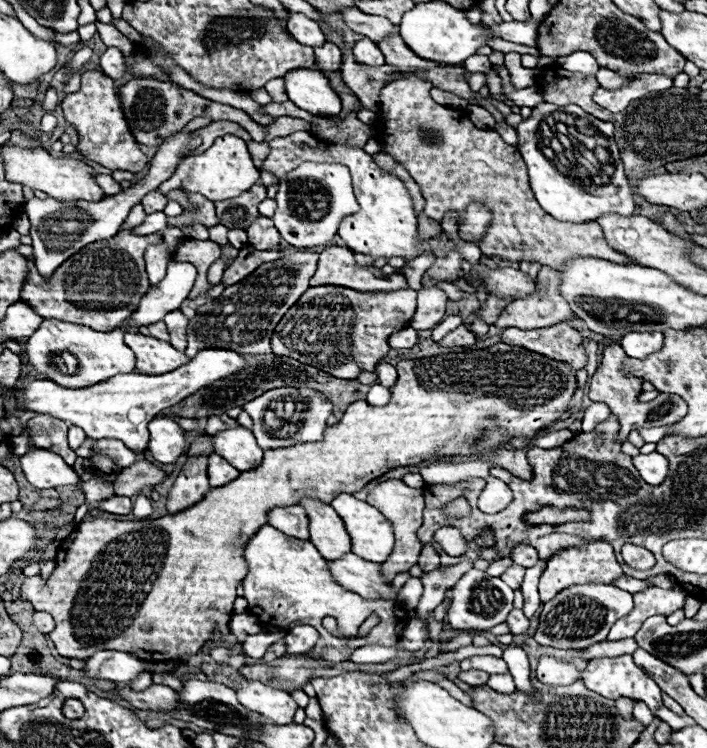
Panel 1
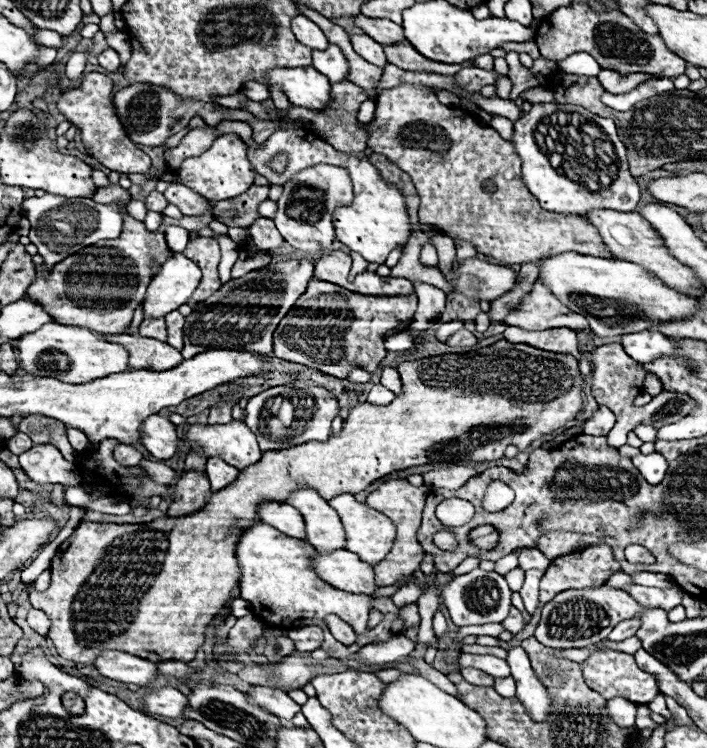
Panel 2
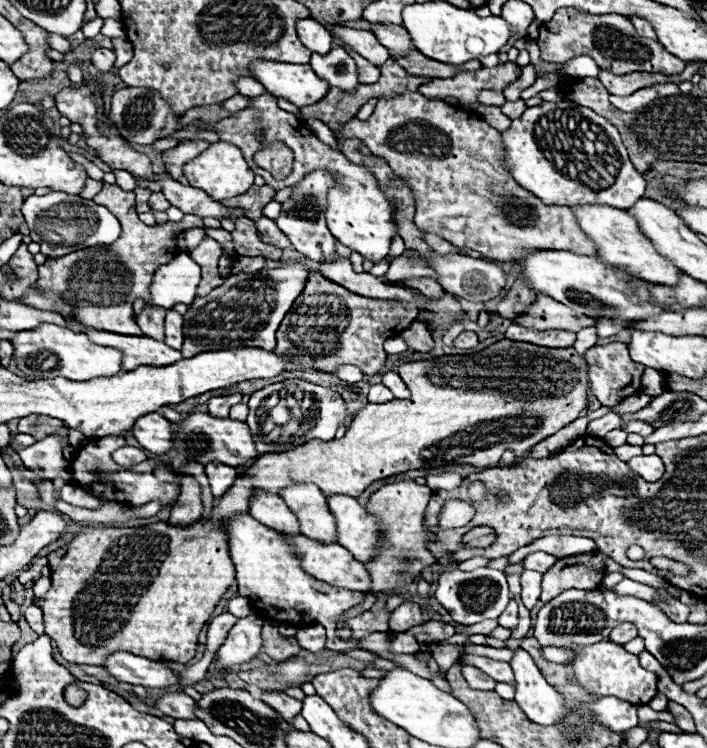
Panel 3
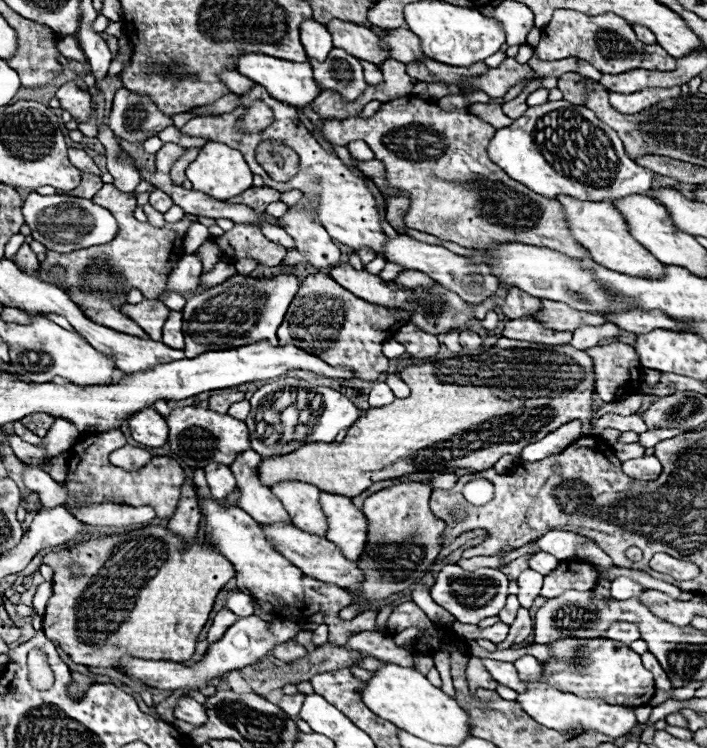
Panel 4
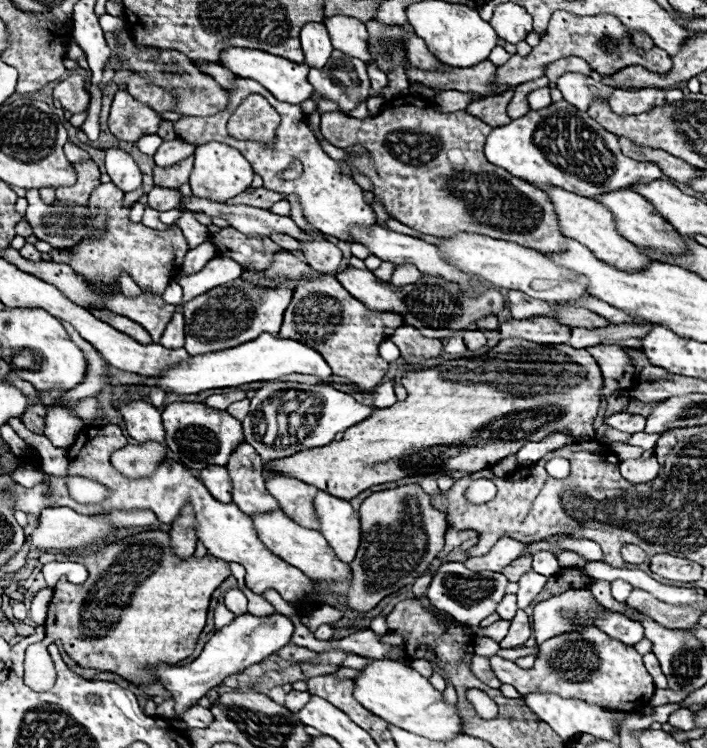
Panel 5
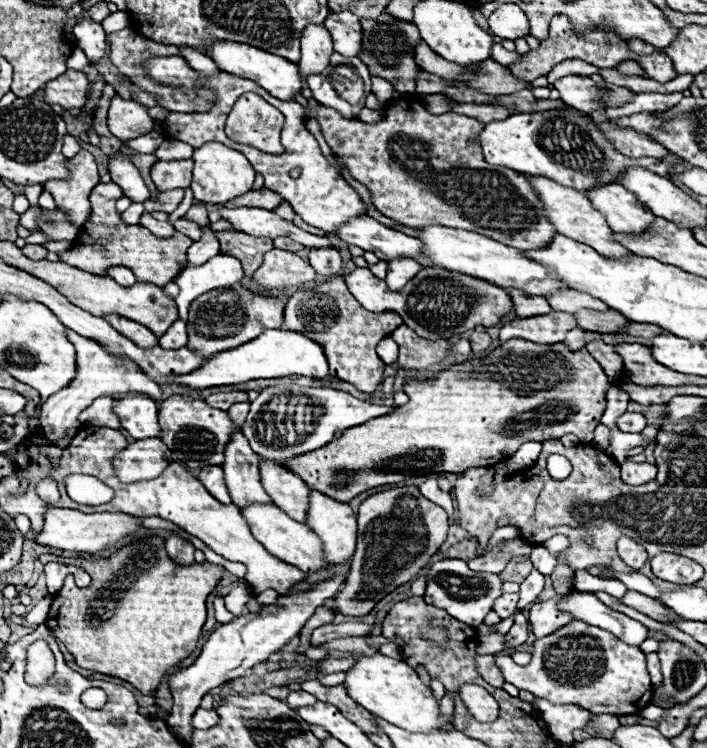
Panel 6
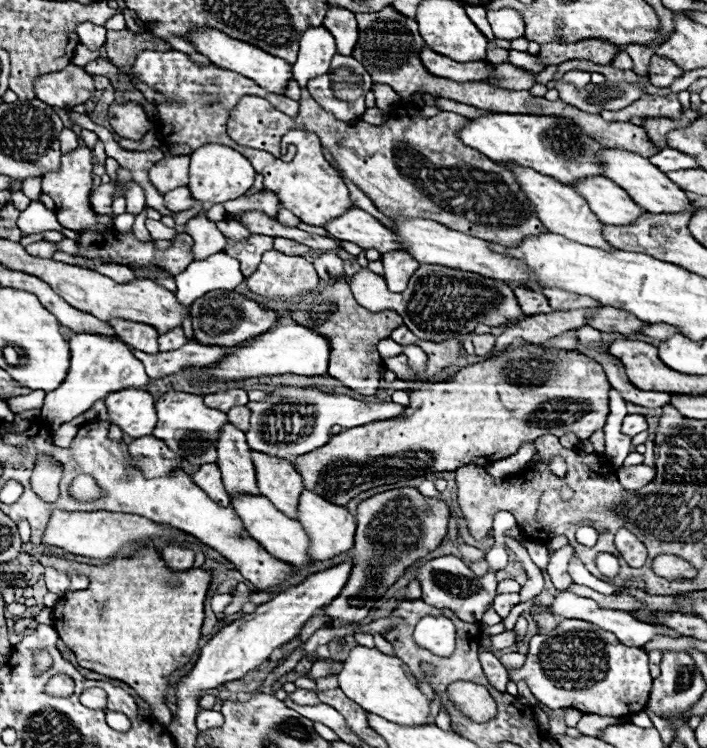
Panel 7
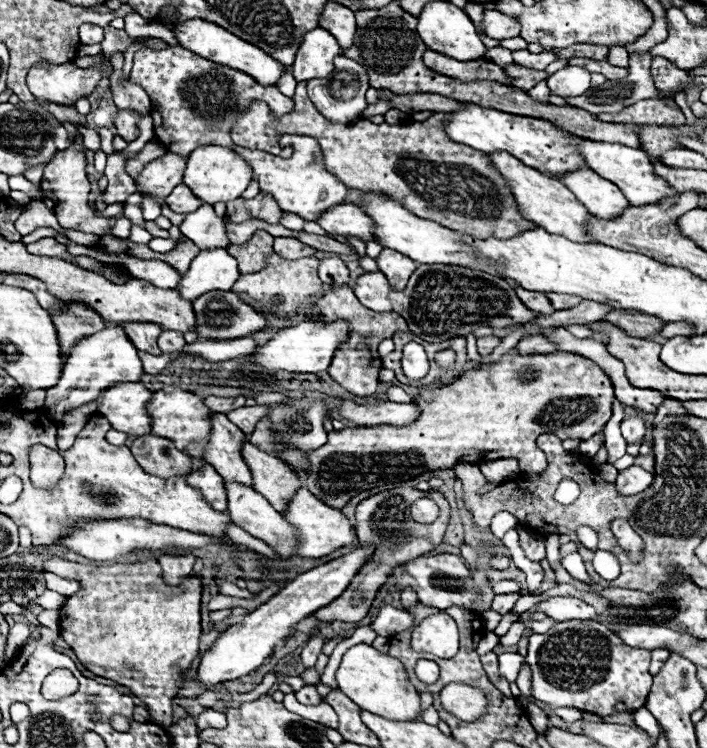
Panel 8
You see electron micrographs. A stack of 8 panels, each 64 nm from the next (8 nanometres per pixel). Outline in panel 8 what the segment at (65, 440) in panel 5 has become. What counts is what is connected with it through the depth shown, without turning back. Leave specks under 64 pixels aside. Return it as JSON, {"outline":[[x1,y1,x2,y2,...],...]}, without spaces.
{"outline":[[120,326,104,328,102,332,96,332,92,336,86,336,84,340,76,342,70,350,68,362,64,364,60,382,56,388,48,390,44,412,50,420,60,422,66,412,72,412,88,402,94,402,104,390,120,384,120,382,140,382,144,370,140,358,136,358,136,348,128,342,124,336,124,330]]}

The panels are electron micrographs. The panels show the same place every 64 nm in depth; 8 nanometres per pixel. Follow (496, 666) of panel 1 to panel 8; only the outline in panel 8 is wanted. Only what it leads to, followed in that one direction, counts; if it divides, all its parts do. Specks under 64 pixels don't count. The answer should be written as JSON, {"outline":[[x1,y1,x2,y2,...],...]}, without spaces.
{"outline":[[568,620,556,622,546,634,532,634,528,646,528,660,532,672,532,696,552,708,570,706,600,716,610,716,626,710,636,710,646,704,646,696,652,686,652,674,648,672,650,652,642,648,628,648,614,632,600,622,590,620]]}

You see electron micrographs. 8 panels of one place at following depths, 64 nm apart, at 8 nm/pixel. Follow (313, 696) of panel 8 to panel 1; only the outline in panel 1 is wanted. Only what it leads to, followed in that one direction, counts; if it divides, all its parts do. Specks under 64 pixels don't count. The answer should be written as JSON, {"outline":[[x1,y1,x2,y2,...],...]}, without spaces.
{"outline":[[254,680,232,682,232,688,236,690,240,704,248,710,272,720,274,724,292,722,298,704,292,700,290,692]]}

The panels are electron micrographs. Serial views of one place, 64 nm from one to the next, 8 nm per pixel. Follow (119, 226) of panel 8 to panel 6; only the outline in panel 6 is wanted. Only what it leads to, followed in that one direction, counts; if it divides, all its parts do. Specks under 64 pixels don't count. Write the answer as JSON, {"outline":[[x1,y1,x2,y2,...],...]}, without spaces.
{"outline":[[132,204,132,206,122,214,122,220,124,220,126,224,138,224,142,212,144,212,144,204]]}

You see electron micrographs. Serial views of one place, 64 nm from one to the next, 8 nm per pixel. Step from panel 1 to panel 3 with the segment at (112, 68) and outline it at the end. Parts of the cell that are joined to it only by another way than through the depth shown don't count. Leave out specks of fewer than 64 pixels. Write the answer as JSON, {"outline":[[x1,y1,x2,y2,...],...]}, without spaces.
{"outline":[[100,48,100,50,94,50,92,54,92,64,100,70,100,72,108,72,114,68,114,62,116,62,116,54,108,48]]}

